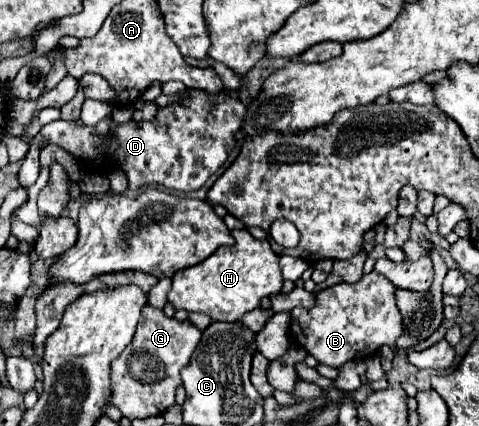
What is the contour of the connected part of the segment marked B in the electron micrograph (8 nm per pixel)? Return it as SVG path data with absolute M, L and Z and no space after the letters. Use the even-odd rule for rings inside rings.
M370 272L364 274L356 284L340 282L336 286L324 288L316 294L316 306L314 308L294 308L292 310L292 322L290 322L290 334L294 342L308 350L320 364L328 364L334 368L340 368L348 360L366 360L372 354L376 354L382 346L390 346L396 350L396 340L402 334L402 314L394 300L394 286L380 274Z

